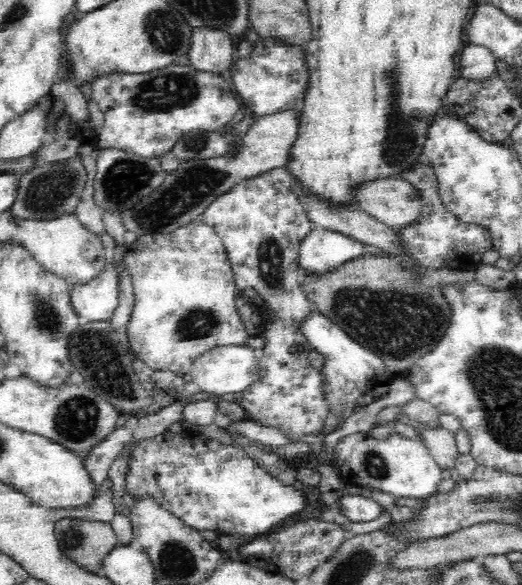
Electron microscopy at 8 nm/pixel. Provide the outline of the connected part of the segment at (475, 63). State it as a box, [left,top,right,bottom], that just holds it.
[460,44,496,83]

